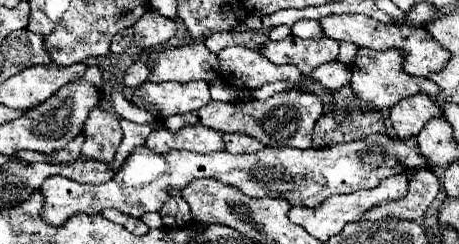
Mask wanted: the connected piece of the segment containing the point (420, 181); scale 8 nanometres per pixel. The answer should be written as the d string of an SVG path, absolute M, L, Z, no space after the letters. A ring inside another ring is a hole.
M420 168L411 175L411 185L409 185L407 197L403 197L399 201L391 201L387 205L377 205L369 213L365 213L363 219L375 221L375 219L397 217L397 219L419 221L427 213L429 205L433 205L439 191L441 191L441 185L439 185L439 179L435 177L435 173L428 168Z

